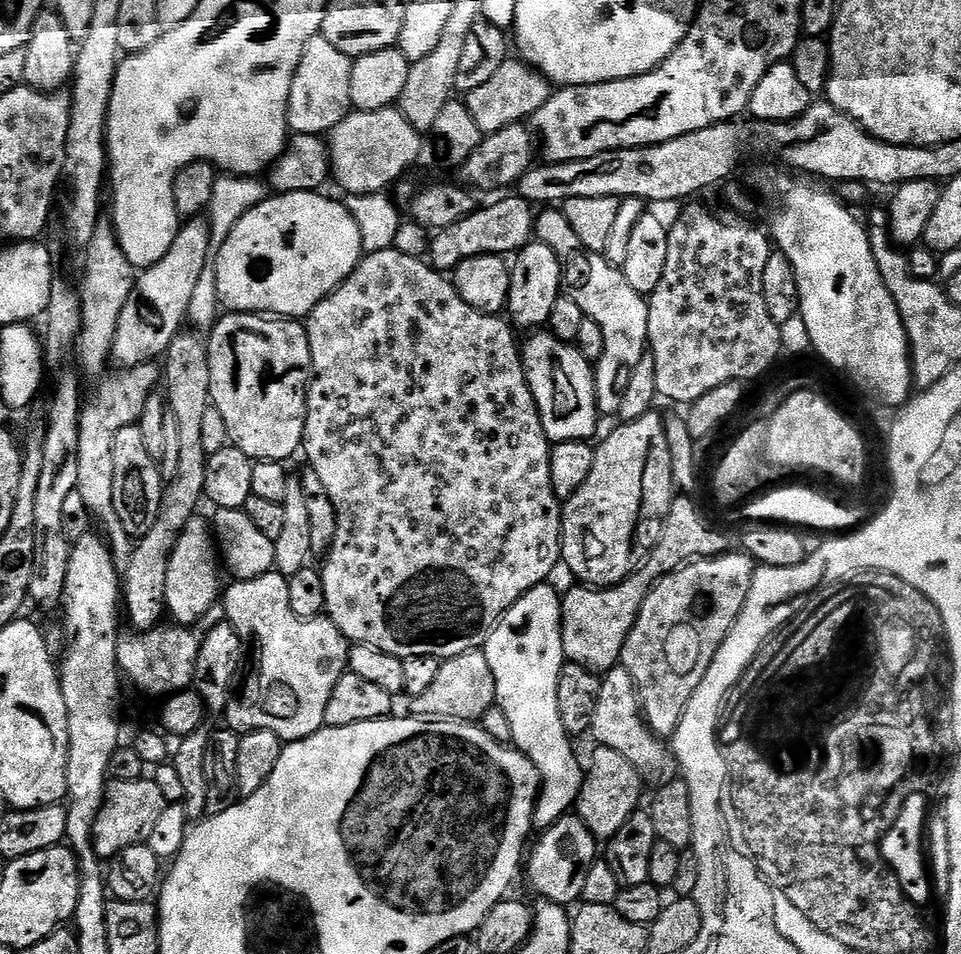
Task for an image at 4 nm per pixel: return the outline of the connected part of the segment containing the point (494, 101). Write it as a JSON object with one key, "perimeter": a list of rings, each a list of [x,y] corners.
{"perimeter":[[[509,58],[483,86],[466,93],[466,103],[474,122],[478,122],[481,134],[506,130],[506,126],[519,124],[535,117],[542,106],[552,97],[553,85],[530,64],[519,58]]]}

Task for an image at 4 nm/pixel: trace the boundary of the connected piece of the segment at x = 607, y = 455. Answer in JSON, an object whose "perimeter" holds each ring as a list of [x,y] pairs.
{"perimeter":[[[653,410],[627,422],[617,423],[617,428],[601,444],[595,445],[594,466],[590,478],[578,486],[569,500],[563,501],[560,518],[560,543],[562,560],[584,586],[611,586],[620,584],[635,572],[642,557],[658,542],[664,529],[664,519],[672,509],[674,477],[670,442],[666,442],[665,417]]]}

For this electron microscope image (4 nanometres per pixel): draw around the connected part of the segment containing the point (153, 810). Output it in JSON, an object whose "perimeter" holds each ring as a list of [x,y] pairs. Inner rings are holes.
{"perimeter":[[[145,778],[134,782],[112,780],[108,791],[104,793],[104,801],[98,810],[98,818],[92,831],[92,846],[97,856],[115,858],[122,850],[147,841],[150,830],[158,819],[158,814],[162,814],[164,806],[162,791],[154,779]]]}

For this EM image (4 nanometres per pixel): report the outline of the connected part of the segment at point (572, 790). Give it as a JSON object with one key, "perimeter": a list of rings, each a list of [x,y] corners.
{"perimeter":[[[545,582],[534,586],[525,596],[500,617],[488,635],[482,651],[490,662],[490,674],[496,683],[495,707],[506,714],[512,731],[511,743],[534,762],[541,778],[540,794],[532,822],[537,829],[548,828],[573,811],[585,769],[572,749],[573,737],[562,726],[558,714],[558,674],[566,663],[560,633],[561,593]]]}

